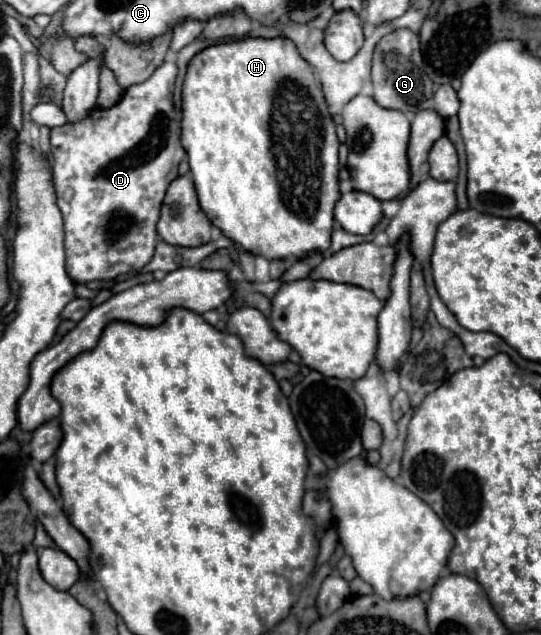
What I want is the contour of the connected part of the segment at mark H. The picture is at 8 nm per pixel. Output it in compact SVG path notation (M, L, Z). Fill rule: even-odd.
M276 37L276 39L242 39L236 43L222 43L222 45L212 45L198 53L190 65L188 73L184 79L184 89L182 89L182 135L180 141L188 153L188 163L190 163L190 173L196 185L198 201L206 217L210 219L212 225L216 225L230 241L238 243L244 251L252 255L260 255L266 259L286 259L286 257L296 257L302 259L306 253L320 251L324 253L330 247L332 231L334 231L334 205L340 199L340 183L338 183L338 137L336 137L336 125L326 109L324 93L320 85L314 79L312 67L300 57L296 45L290 39Z

